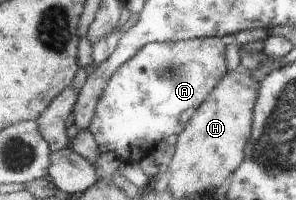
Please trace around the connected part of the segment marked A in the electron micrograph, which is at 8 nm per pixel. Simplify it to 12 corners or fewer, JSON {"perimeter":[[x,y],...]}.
{"perimeter":[[221,38],[152,42],[110,80],[90,131],[137,163],[230,73]]}

